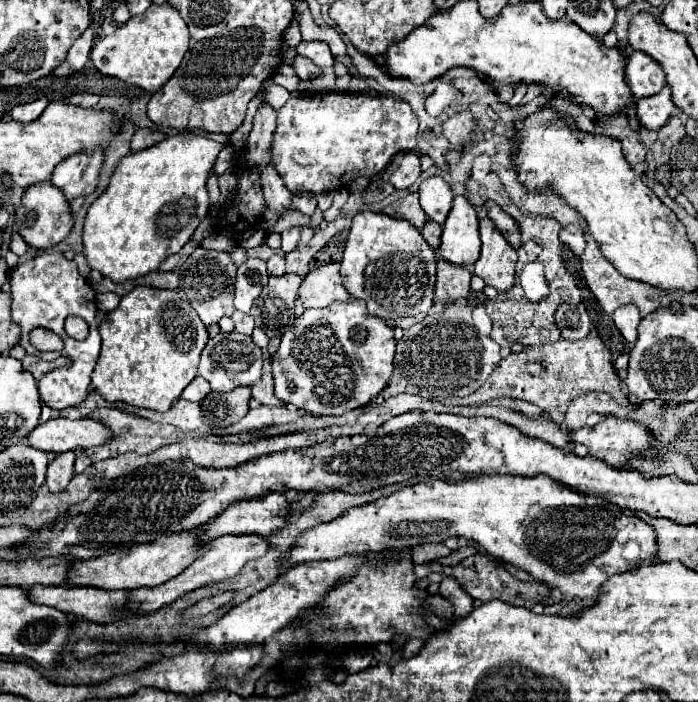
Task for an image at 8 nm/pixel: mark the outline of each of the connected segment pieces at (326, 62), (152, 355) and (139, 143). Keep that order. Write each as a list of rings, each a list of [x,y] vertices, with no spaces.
[[[301,42],[297,46],[297,54],[309,58],[311,62],[315,62],[319,68],[325,70],[325,76],[319,78],[317,86],[325,86],[325,92],[327,92],[327,88],[335,82],[335,74],[333,74],[335,60],[329,46],[325,42]]]
[[[137,286],[125,294],[119,308],[109,312],[99,324],[101,334],[101,354],[97,366],[91,374],[95,390],[109,402],[125,402],[137,408],[151,408],[157,412],[167,412],[171,404],[181,396],[189,382],[197,376],[199,356],[205,348],[209,334],[205,324],[199,320],[193,306],[181,296],[179,290],[157,290],[151,286]]]
[[[137,128],[137,132],[133,134],[131,140],[131,152],[139,152],[145,148],[151,148],[153,144],[163,140],[163,132],[161,130],[153,130],[153,128]]]

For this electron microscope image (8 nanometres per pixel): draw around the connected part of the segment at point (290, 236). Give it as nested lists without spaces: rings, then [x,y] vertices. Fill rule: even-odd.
[[[293,226],[285,232],[281,232],[281,240],[283,240],[283,252],[293,252],[301,240],[301,228]]]

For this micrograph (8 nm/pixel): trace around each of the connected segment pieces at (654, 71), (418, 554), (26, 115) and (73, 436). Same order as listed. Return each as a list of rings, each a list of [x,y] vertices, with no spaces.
[[[635,50],[627,58],[627,82],[637,100],[657,94],[667,84],[661,64],[649,54]]]
[[[426,543],[411,549],[414,564],[423,564],[428,561],[438,560],[451,554],[451,550],[443,543]]]
[[[39,98],[39,100],[33,100],[33,102],[27,102],[27,104],[21,104],[21,106],[15,106],[11,110],[11,116],[17,120],[17,122],[33,122],[41,116],[41,112],[45,110],[45,106],[49,104],[47,98]]]
[[[59,416],[47,424],[39,424],[29,434],[29,438],[25,438],[25,444],[35,446],[43,452],[61,454],[69,450],[87,450],[91,446],[101,446],[109,440],[113,440],[113,432],[93,418],[69,420]]]

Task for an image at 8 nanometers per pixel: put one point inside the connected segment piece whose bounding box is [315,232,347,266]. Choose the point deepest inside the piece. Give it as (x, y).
(333, 252)

